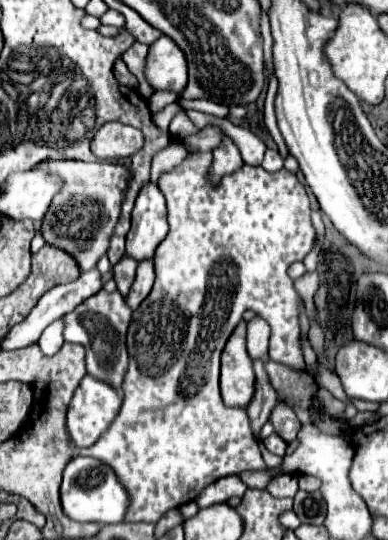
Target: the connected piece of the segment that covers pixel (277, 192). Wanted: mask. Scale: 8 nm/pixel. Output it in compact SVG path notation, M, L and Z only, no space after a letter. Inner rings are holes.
M196 151L196 153L188 153L188 157L180 165L176 165L174 169L160 175L158 185L160 185L160 189L162 189L162 193L166 197L170 231L168 231L166 239L158 245L156 255L154 255L154 267L156 267L154 289L140 303L140 307L132 313L132 321L130 321L130 327L128 327L126 345L128 345L128 355L130 355L130 367L128 367L126 377L122 381L124 403L122 403L122 409L120 409L118 417L112 421L110 429L106 429L106 433L92 447L78 449L78 455L98 457L100 461L106 461L110 467L114 467L114 471L118 473L118 479L122 481L122 485L130 493L130 509L128 509L124 521L158 523L166 511L176 509L176 507L180 507L180 505L184 505L188 501L194 501L204 487L218 481L220 477L238 475L238 473L248 471L248 469L264 469L266 467L266 463L264 463L264 459L260 455L260 447L252 437L252 431L250 431L250 425L248 425L250 421L248 421L246 411L244 409L226 409L222 405L220 387L218 387L220 355L224 351L224 345L226 345L228 337L232 335L236 325L242 321L242 313L246 309L254 309L260 317L264 317L270 323L270 357L274 361L278 361L278 363L288 365L290 369L294 369L298 373L304 371L304 355L302 355L302 347L300 347L300 309L304 307L304 299L294 289L294 281L288 275L288 267L294 261L302 261L312 251L314 241L316 241L316 233L314 233L314 227L310 223L310 199L308 199L308 193L306 193L304 185L298 181L298 177L288 169L268 173L262 167L246 165L242 171L232 173L232 175L224 175L218 183L212 183L210 181L210 165L212 165L212 153L210 151Z

